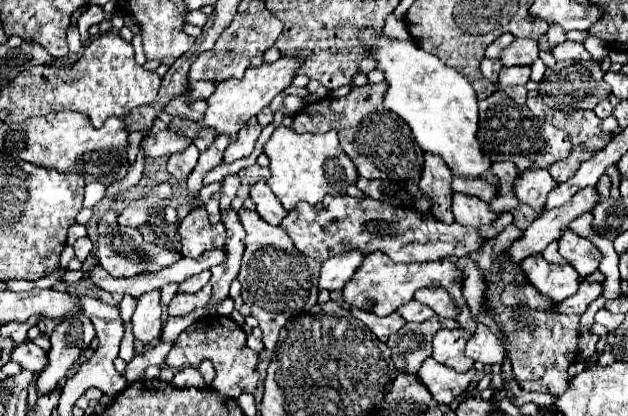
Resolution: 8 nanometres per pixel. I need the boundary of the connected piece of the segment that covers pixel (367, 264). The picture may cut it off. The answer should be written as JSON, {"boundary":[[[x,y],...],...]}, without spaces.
{"boundary":[[[373,252],[373,254],[367,256],[367,260],[363,260],[363,268],[359,268],[359,272],[355,272],[355,276],[343,288],[343,298],[345,298],[347,304],[351,304],[359,310],[367,310],[367,312],[373,312],[377,316],[387,316],[387,314],[395,312],[399,306],[413,300],[413,294],[419,288],[423,288],[423,284],[439,284],[441,288],[445,288],[461,306],[461,314],[457,318],[461,328],[475,332],[477,322],[471,316],[469,306],[463,298],[463,274],[451,260],[423,262],[423,264],[397,264],[387,254]]]}

